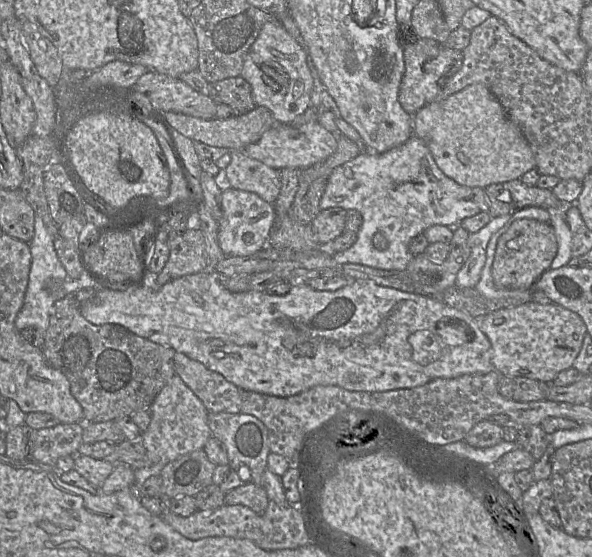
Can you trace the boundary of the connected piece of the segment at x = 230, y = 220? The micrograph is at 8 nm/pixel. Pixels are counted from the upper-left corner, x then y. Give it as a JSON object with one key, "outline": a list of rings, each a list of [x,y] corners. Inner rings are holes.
{"outline":[[[231,187],[222,191],[221,205],[223,215],[218,222],[218,243],[225,256],[251,255],[268,245],[276,221],[276,211],[272,204],[254,192]]]}

